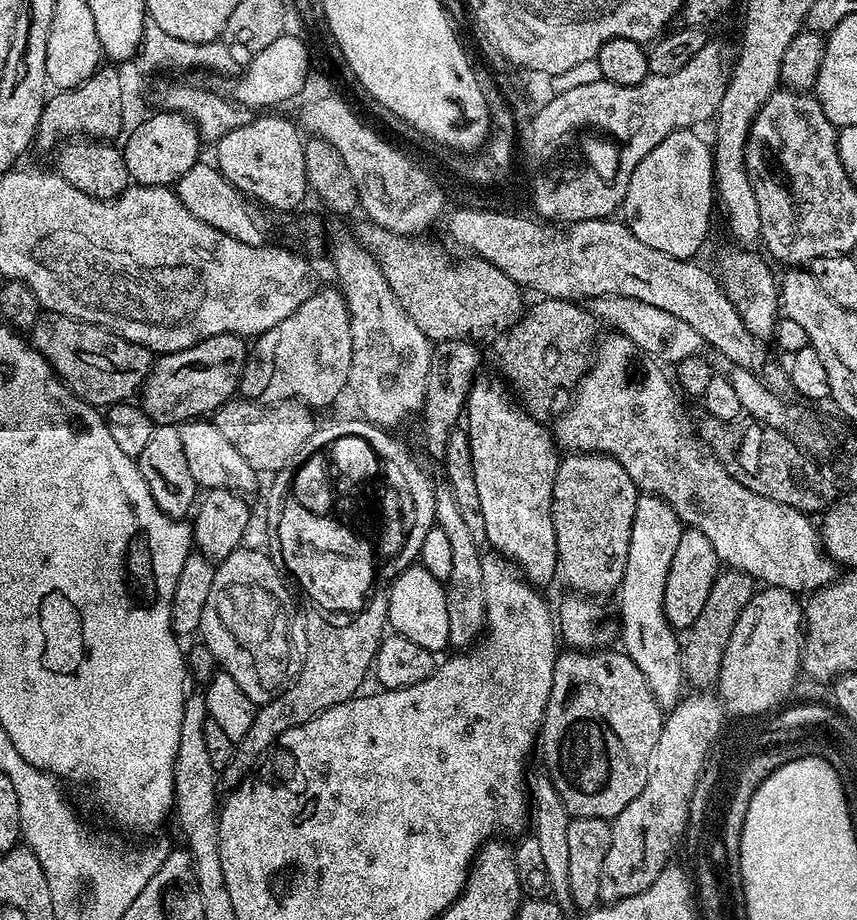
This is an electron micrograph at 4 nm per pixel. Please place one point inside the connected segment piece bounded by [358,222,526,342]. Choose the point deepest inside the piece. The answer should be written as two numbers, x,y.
473,300

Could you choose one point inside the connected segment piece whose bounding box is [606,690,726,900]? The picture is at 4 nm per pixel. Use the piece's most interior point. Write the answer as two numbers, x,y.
646,834

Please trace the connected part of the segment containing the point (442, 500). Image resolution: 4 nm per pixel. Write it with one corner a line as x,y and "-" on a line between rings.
447,486
436,490
436,523
446,533
453,548
450,578
446,582
446,614
450,614
449,645
456,650
464,650
477,643
478,637
485,631
484,611
486,610
486,594
482,590
482,555
481,545
474,542
474,537
458,511
458,504

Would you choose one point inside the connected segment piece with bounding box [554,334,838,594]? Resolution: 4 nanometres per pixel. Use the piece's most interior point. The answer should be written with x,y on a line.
643,428

